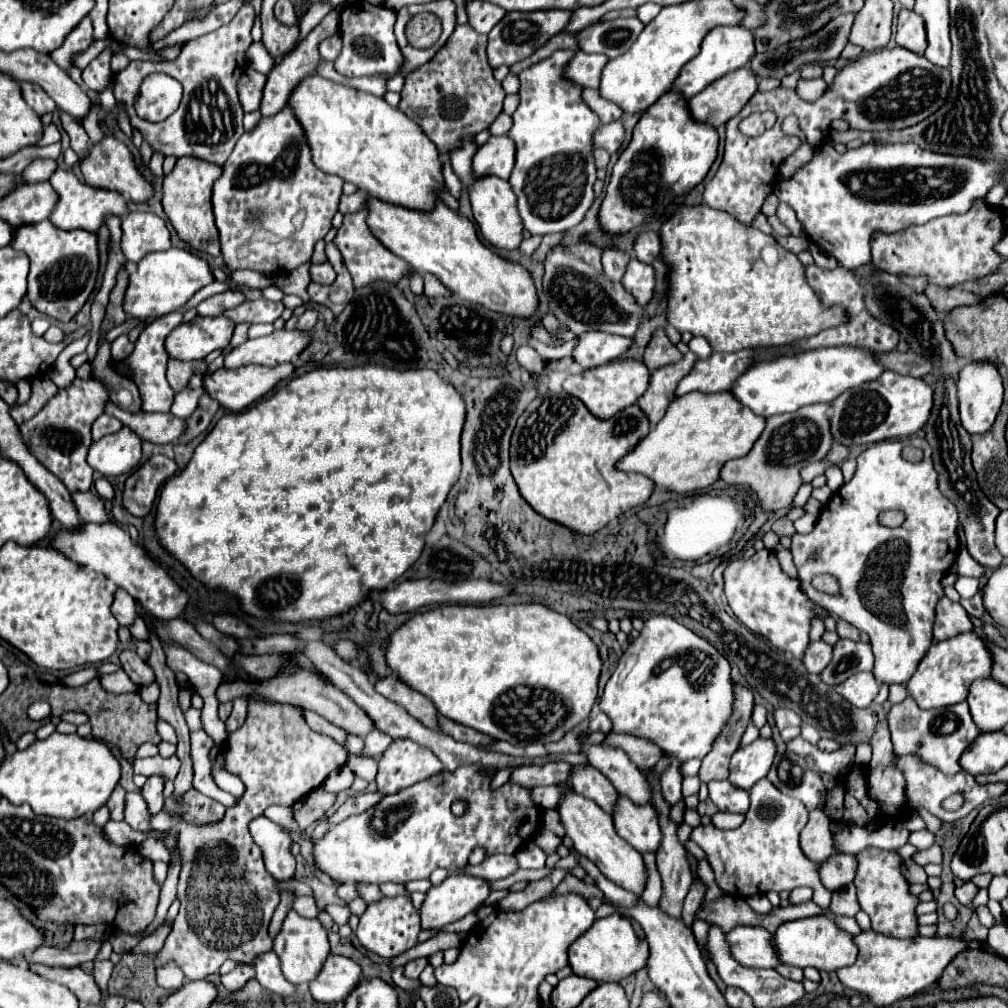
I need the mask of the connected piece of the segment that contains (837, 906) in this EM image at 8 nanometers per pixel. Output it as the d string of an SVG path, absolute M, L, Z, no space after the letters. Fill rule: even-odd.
M849 883L837 895L833 895L833 901L831 901L829 909L831 909L833 915L855 917L857 911L859 911L859 903L857 903L857 895L855 895L855 885Z

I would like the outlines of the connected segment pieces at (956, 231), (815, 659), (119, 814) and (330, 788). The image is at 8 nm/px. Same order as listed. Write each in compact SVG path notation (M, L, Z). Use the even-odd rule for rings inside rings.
M977 201L965 215L947 215L893 235L873 235L873 265L887 273L929 275L929 283L949 289L989 275L999 263L1003 263L1003 257L993 251L1003 233L1005 225L999 209L985 207L981 201Z
M811 641L803 653L803 665L809 673L815 673L819 675L821 669L825 669L825 665L829 665L829 659L833 657L833 647L827 645L825 641Z
M121 785L115 787L113 797L107 799L105 803L109 807L109 815L113 821L123 821L123 807L125 807L125 789Z
M347 766L333 770L323 782L322 788L328 792L337 793L351 787L355 774Z

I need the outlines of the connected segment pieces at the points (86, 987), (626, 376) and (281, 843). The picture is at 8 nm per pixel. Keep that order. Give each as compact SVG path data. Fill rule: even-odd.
M31 963L29 969L49 981L55 981L59 985L69 987L69 991L75 993L75 997L81 1001L81 1005L91 1005L101 1001L101 991L93 979L93 975L85 973L81 967L49 967L41 963Z
M621 359L615 363L603 365L603 367L585 369L579 375L569 375L563 381L563 389L569 391L571 395L579 397L581 401L585 401L585 405L591 413L595 413L601 419L607 419L607 417L615 415L617 411L637 403L637 399L649 387L649 377L651 377L651 371L647 369L647 365L641 359Z
M257 817L249 823L249 833L253 841L261 847L265 869L277 879L287 881L295 873L295 859L289 853L291 837L287 831L267 817Z

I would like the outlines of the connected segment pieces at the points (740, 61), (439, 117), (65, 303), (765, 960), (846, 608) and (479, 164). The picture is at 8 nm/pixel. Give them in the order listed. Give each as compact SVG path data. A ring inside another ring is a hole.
M729 25L729 27L715 27L713 31L709 31L701 43L701 53L691 59L681 75L675 79L673 87L679 89L681 93L685 93L687 99L691 99L693 95L697 95L699 91L703 91L709 83L713 83L715 79L745 67L755 55L755 45L753 45L753 35L749 29L745 29L743 25Z
M457 25L441 51L437 51L429 63L405 77L399 111L423 129L441 155L449 155L453 149L461 147L463 139L475 137L487 129L503 109L505 91L501 83L493 79L493 69L485 55L485 43L487 35L477 33L471 25Z
M41 221L35 225L25 225L15 231L11 247L27 253L31 259L29 271L29 289L27 297L35 309L57 319L71 321L79 309L85 305L91 295L99 271L99 249L97 249L97 233L89 233L83 229L61 231L51 221Z
M737 927L725 933L725 941L729 943L733 959L743 967L777 967L777 959L773 959L773 947L769 947L769 933L761 927Z
M913 437L909 441L881 441L865 449L857 457L857 471L853 479L845 483L837 493L833 493L829 503L823 507L815 529L807 535L793 535L791 555L801 579L803 593L811 593L807 597L813 603L825 607L831 615L837 615L839 619L855 625L859 631L869 635L875 655L873 677L879 685L905 685L917 669L917 663L925 657L925 651L929 651L933 643L935 605L943 597L943 587L939 581L949 571L959 551L957 517L959 515L953 503L949 503L949 499L945 499L937 489L937 473L933 469L931 447L927 439ZM905 445L921 447L925 451L923 461L905 461L901 457L901 449ZM885 509L901 509L907 517L905 523L897 529L881 527L877 523L877 515ZM815 551L817 559L811 561L811 553ZM821 573L829 573L839 581L839 595L831 597L811 587L811 579Z
M489 137L489 141L475 153L473 157L473 177L481 179L485 175L497 175L501 179L509 179L515 163L515 143L501 137Z

